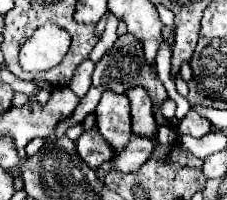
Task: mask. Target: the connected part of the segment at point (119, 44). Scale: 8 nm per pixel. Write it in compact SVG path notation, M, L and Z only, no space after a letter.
M123 34L123 36L117 38L117 42L113 44L113 48L111 48L99 62L95 62L95 70L93 70L93 76L91 76L91 88L89 88L89 92L81 98L75 114L73 114L69 120L61 122L61 126L57 126L55 138L57 138L57 136L63 136L69 126L73 126L73 124L77 124L77 122L83 122L85 116L95 110L95 106L97 106L99 100L101 100L101 94L103 94L107 88L115 90L117 94L125 94L125 92L127 92L129 88L133 88L133 86L143 86L143 88L149 92L149 98L151 98L153 106L161 106L163 100L167 100L167 92L165 92L161 80L157 78L155 66L149 66L149 62L145 62L145 54L143 54L143 50L141 50L141 42L139 42L137 38L133 38L133 34Z

